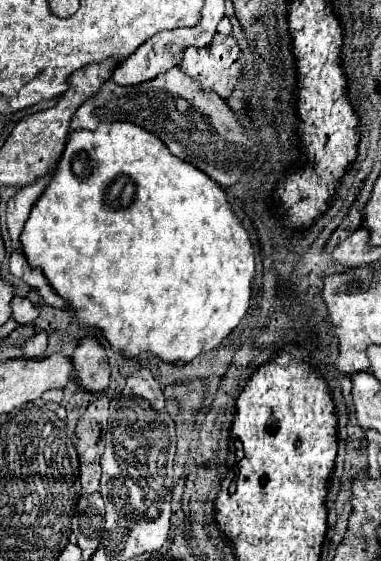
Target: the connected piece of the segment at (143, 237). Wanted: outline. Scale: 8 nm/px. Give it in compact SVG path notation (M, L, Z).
M101 123L95 131L81 129L71 133L71 143L67 139L67 147L63 151L57 173L53 175L49 187L31 209L31 215L21 233L21 243L29 267L43 271L51 289L69 303L69 309L73 311L79 325L97 327L107 339L109 347L127 359L135 359L139 357L139 353L149 351L151 355L159 357L165 363L175 363L175 361L189 363L199 353L215 349L239 325L239 321L249 309L251 281L255 275L253 245L239 219L233 215L225 191L205 173L197 171L193 165L171 155L165 143L161 143L161 139L157 139L153 133L133 123Z

